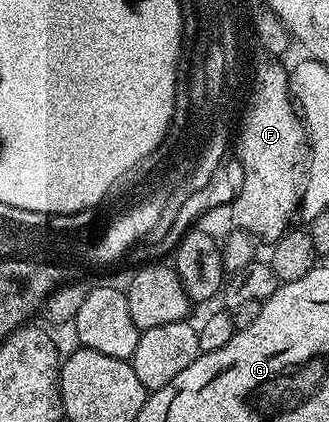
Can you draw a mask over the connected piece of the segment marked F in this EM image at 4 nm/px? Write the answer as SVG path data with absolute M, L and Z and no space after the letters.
M266 60L262 67L254 74L254 91L250 94L250 103L245 103L244 113L240 118L240 125L237 127L236 136L238 134L238 158L242 161L242 187L237 187L236 193L233 195L232 201L229 203L228 210L230 210L230 218L235 222L234 226L239 231L249 234L254 240L260 240L263 238L266 244L272 244L280 237L280 235L286 233L291 229L292 223L295 221L300 205L300 167L303 165L304 159L308 154L308 143L306 141L306 128L302 124L299 111L296 109L296 103L290 93L290 76L287 67L282 67L278 60Z

